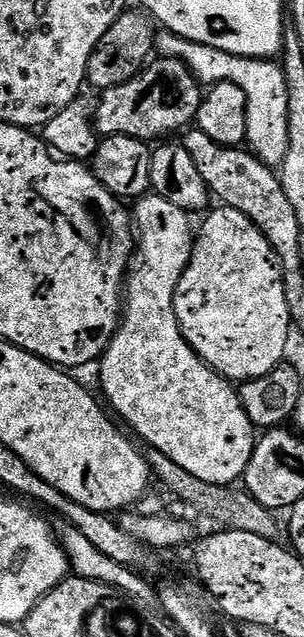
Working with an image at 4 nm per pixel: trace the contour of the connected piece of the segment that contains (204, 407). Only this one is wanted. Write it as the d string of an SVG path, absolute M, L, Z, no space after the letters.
M148 193L134 204L133 227L137 232L137 242L125 279L125 302L119 328L115 330L113 341L103 358L97 363L99 383L103 386L102 398L109 407L111 402L110 410L124 424L127 422L144 439L142 442L146 446L165 453L169 461L177 461L181 469L193 473L193 477L209 485L229 487L242 480L255 448L257 431L251 426L241 405L236 384L218 375L206 361L199 358L199 354L188 345L177 321L175 290L195 248L196 232L193 223L191 227L191 219L188 212L156 193Z

